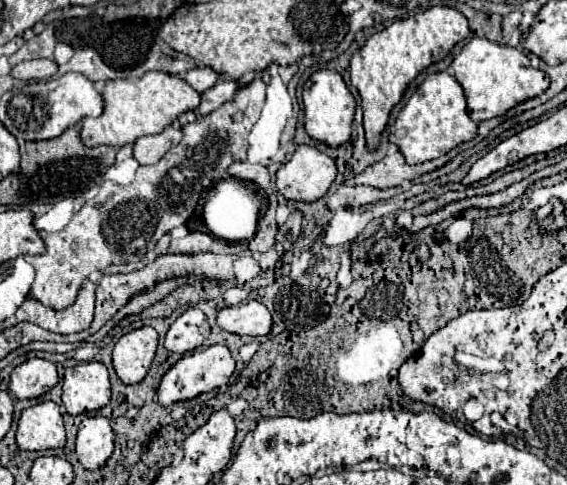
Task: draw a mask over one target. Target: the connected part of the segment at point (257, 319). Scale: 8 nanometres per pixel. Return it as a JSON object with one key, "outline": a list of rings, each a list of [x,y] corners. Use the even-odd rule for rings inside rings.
{"outline":[[[249,301],[237,307],[225,307],[217,313],[217,325],[235,335],[263,337],[271,333],[273,321],[267,307],[259,301]]]}

